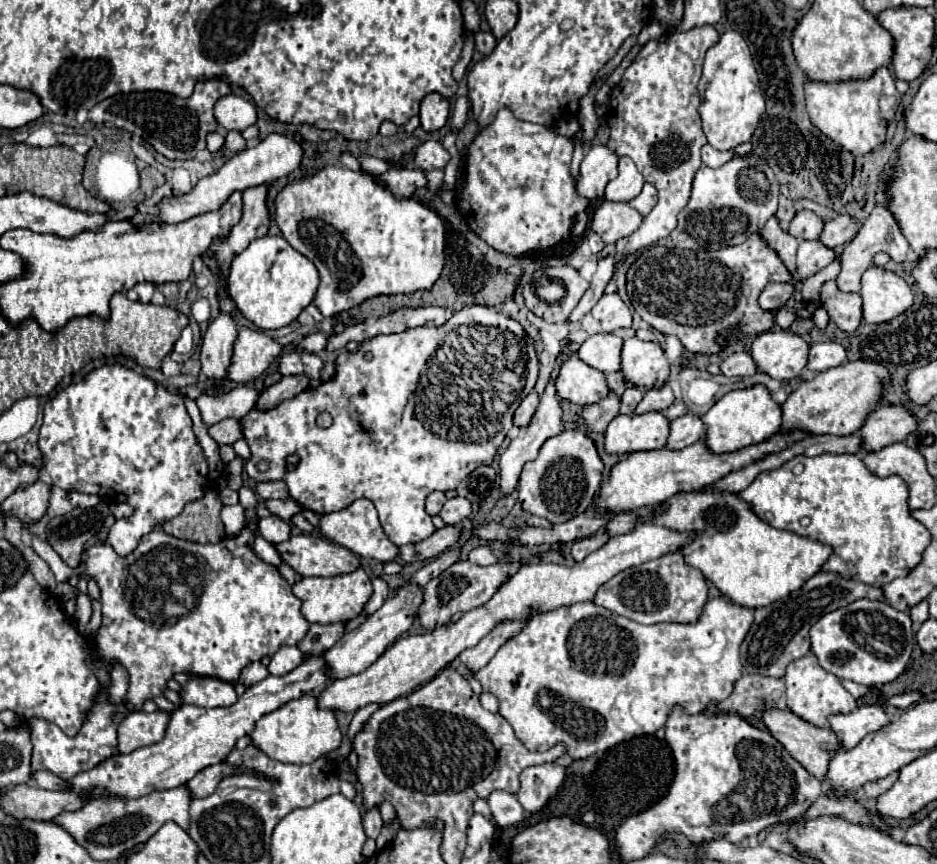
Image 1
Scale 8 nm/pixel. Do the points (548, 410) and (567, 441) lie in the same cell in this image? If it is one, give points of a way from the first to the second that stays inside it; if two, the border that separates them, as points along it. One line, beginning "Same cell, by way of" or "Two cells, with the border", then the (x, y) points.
Two cells, with the border (517, 491), (524, 464), (535, 460), (538, 457), (540, 448), (542, 448), (542, 444), (548, 438), (561, 434), (564, 429)

